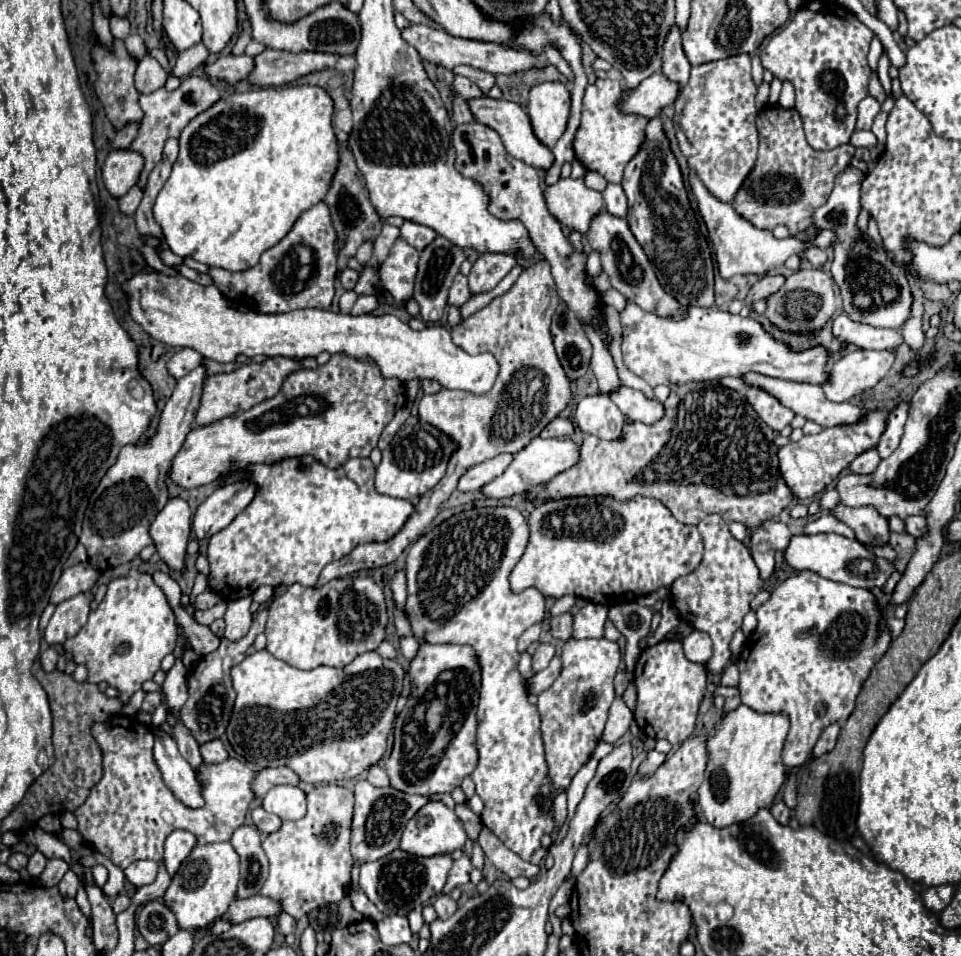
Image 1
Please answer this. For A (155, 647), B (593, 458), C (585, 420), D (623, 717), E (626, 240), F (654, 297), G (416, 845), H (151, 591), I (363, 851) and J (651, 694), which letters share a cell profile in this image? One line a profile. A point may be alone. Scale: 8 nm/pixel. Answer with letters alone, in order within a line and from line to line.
A H
B
C
D
E F
G
I
J

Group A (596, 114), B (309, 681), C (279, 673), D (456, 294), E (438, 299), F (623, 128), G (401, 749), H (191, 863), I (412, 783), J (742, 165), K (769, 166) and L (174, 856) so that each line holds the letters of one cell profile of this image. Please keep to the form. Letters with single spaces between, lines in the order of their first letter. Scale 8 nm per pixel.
A F
B C
D
E
G I
H
J
K
L

